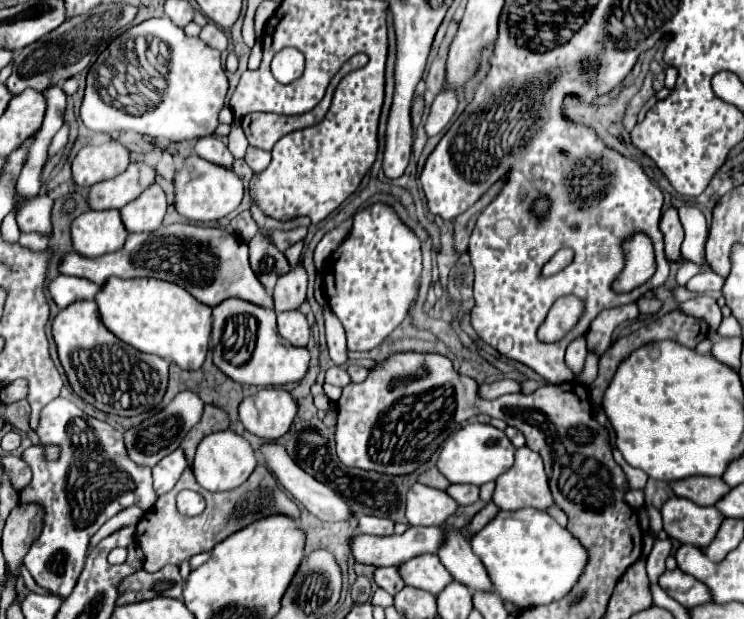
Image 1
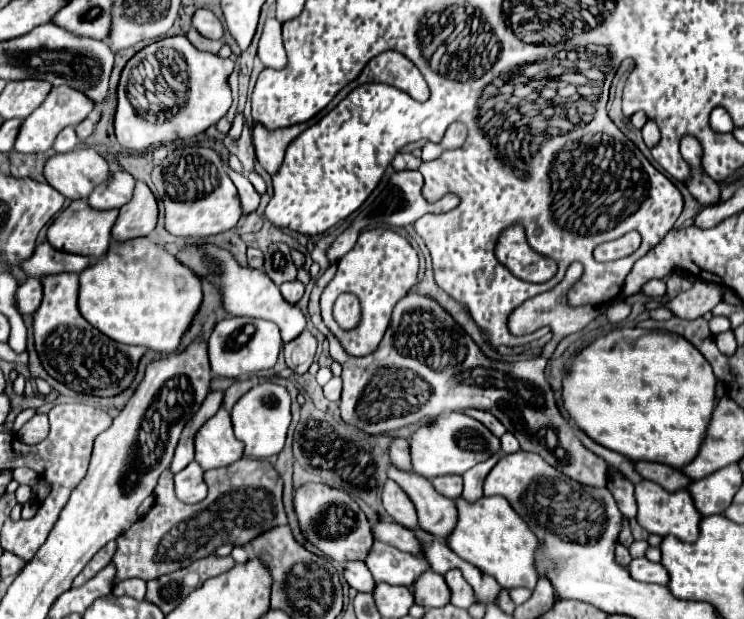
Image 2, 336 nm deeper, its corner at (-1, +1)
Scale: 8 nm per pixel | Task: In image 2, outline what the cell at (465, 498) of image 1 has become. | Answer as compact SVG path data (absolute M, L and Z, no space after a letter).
M447 474L447 476L441 476L441 478L433 478L431 482L443 496L447 496L451 500L461 496L461 490L463 490L463 478L461 476Z

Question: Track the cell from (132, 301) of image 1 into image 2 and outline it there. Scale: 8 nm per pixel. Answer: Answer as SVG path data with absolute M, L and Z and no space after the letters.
M147 236L133 238L129 242L111 242L107 254L95 260L89 270L83 270L79 274L79 312L91 326L121 344L139 344L163 354L171 354L177 350L181 336L199 310L201 300L203 292L197 274L193 274L189 266L177 262L177 256L173 256Z

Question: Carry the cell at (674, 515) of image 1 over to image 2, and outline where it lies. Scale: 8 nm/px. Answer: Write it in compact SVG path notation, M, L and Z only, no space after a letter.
M641 480L635 484L635 500L637 500L637 522L641 528L645 528L651 534L659 536L675 536L683 542L695 542L699 538L699 522L701 514L695 510L693 500L687 490L677 490L677 492L667 492L655 482Z

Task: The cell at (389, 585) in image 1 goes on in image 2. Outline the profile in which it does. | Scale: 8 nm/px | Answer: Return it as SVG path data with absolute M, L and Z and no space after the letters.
M359 560L345 562L343 578L345 578L345 582L347 582L351 588L355 588L357 592L371 592L373 586L375 586L375 580L373 580L373 576L369 574L365 562L359 562Z

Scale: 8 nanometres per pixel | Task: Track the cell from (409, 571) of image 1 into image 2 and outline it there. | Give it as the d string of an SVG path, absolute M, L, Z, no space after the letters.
M379 540L373 542L365 564L373 574L375 582L387 582L397 586L411 586L419 578L419 574L429 568L425 558L405 554L395 546L389 546Z

